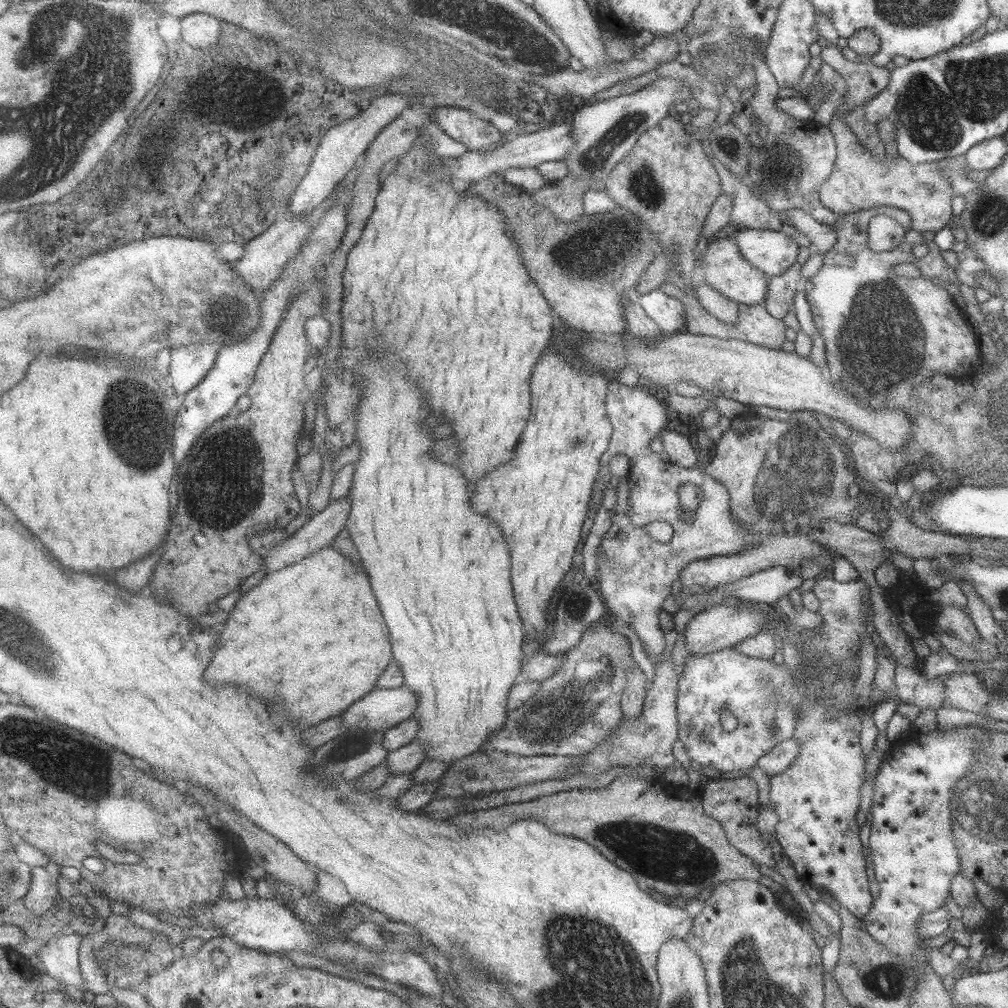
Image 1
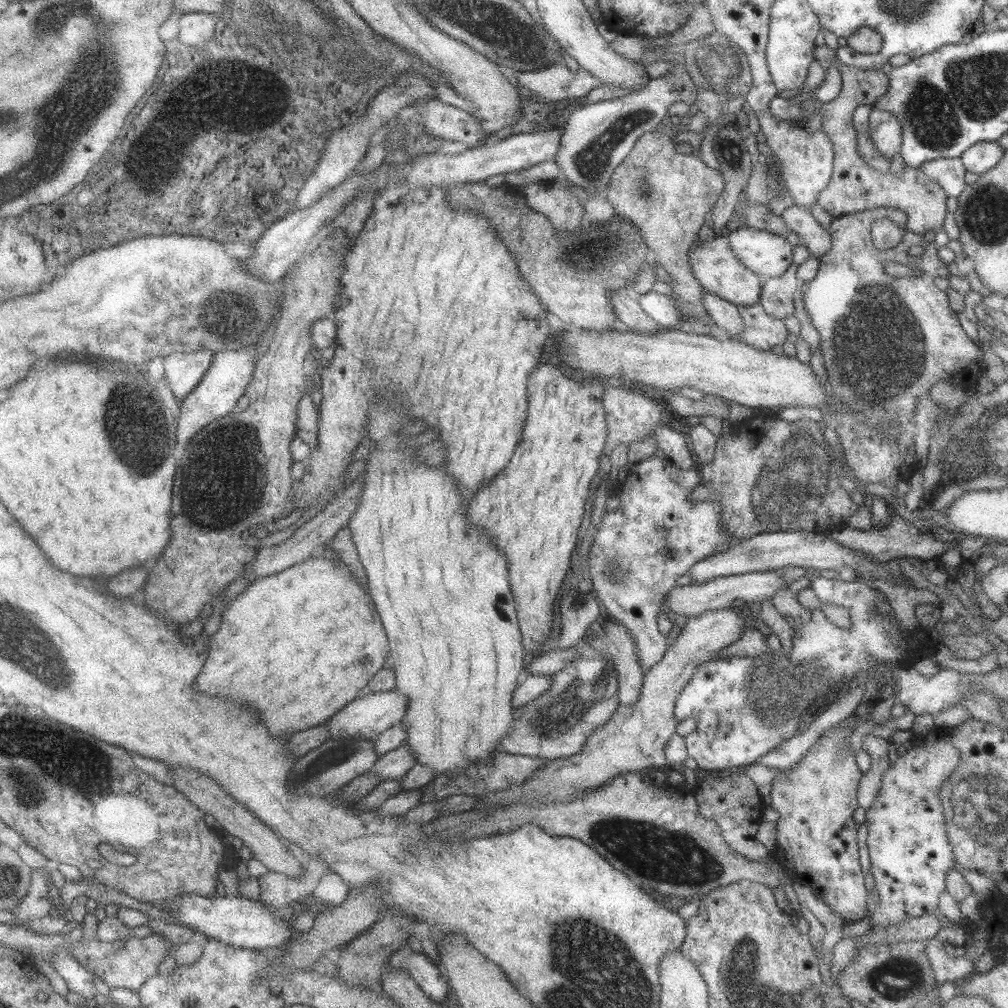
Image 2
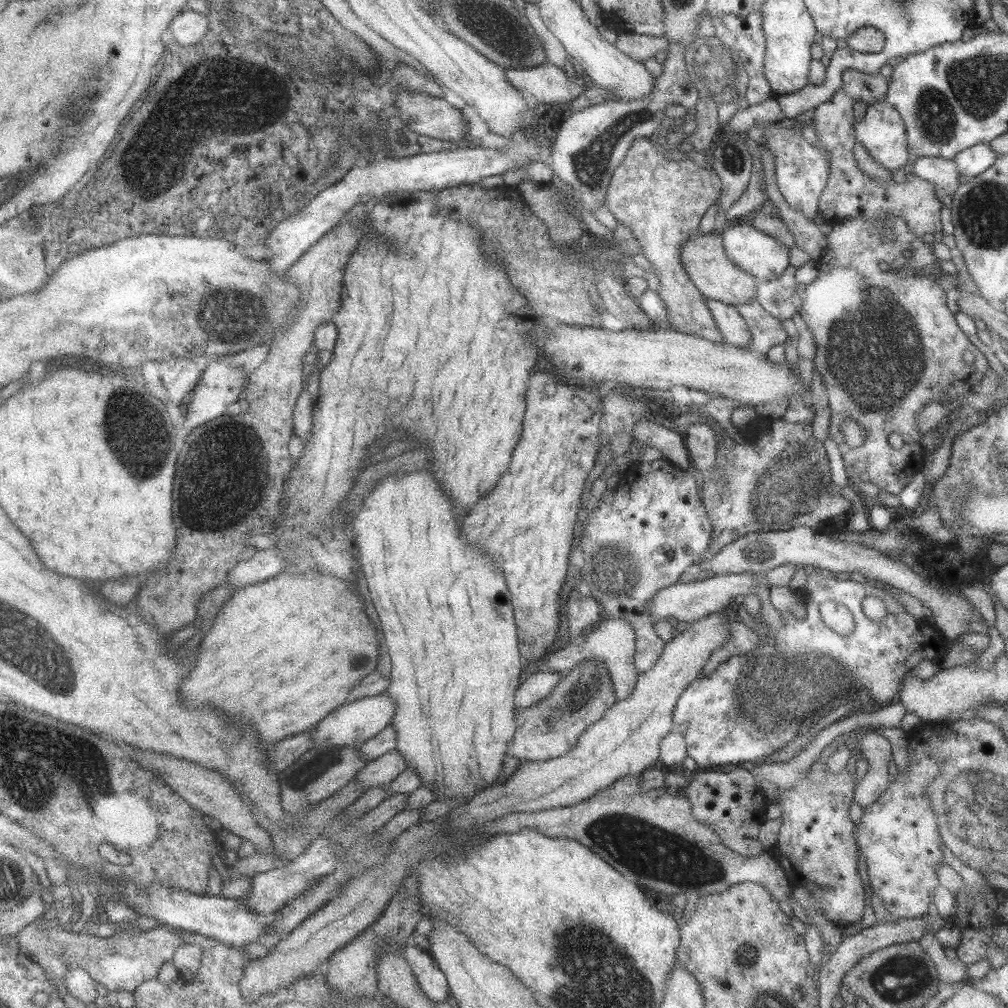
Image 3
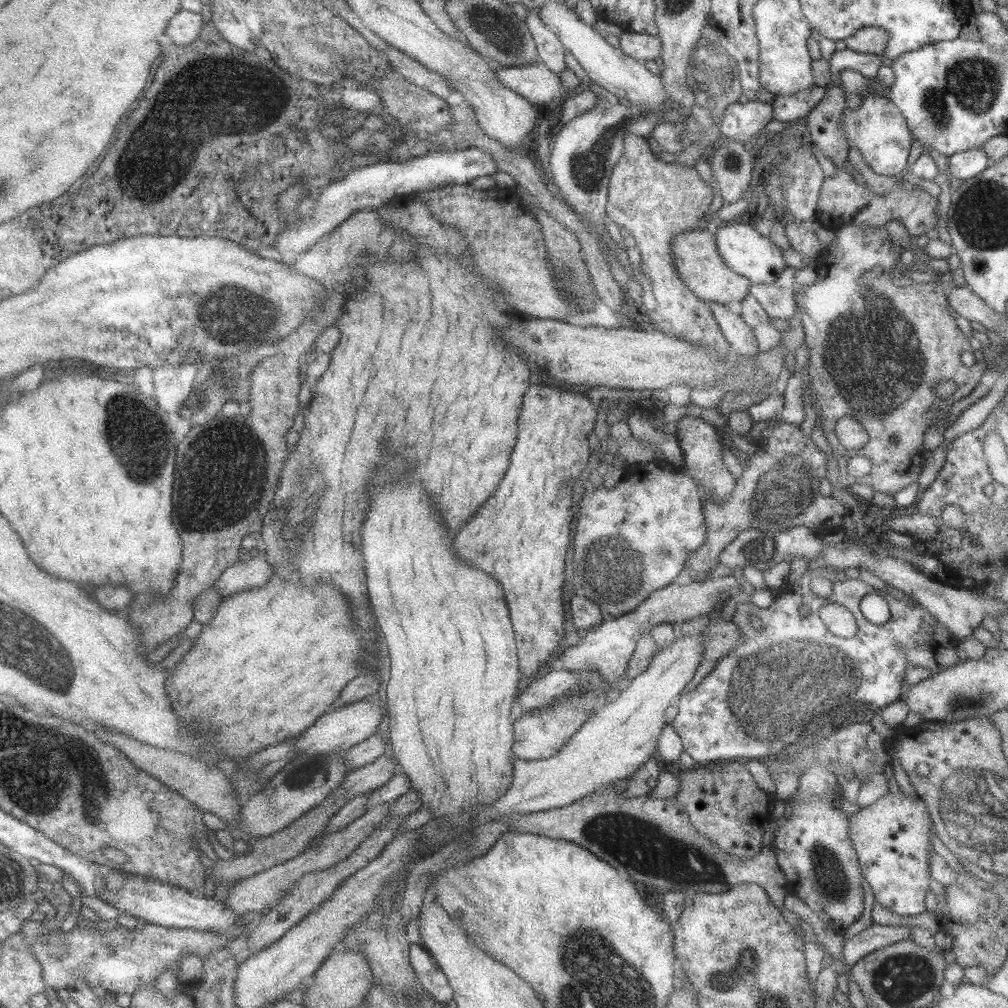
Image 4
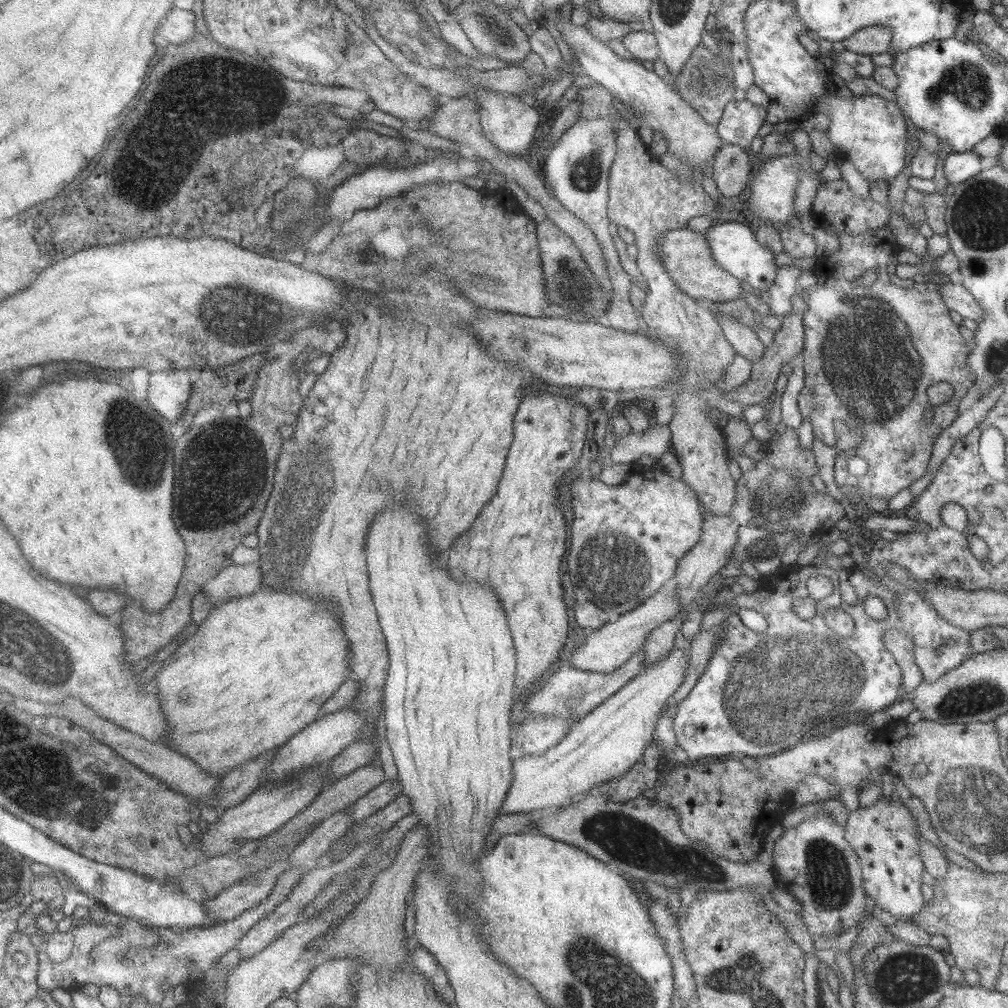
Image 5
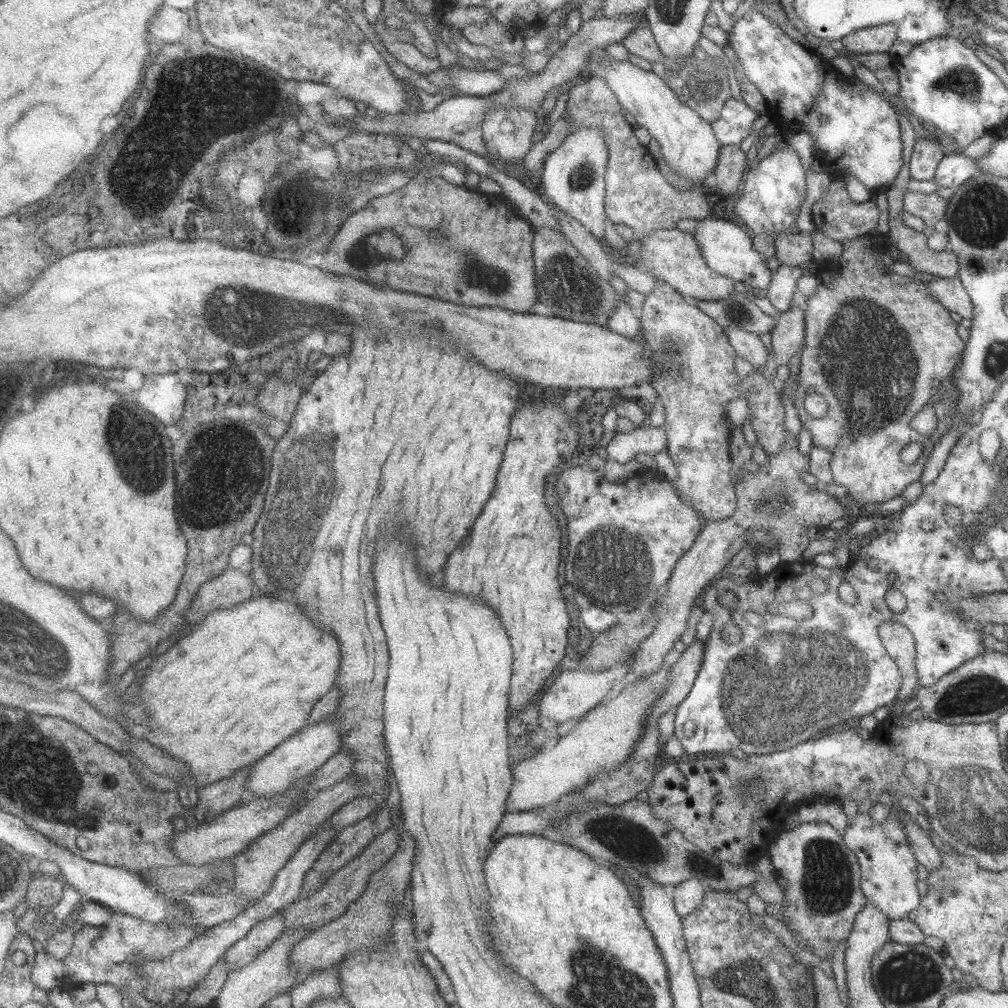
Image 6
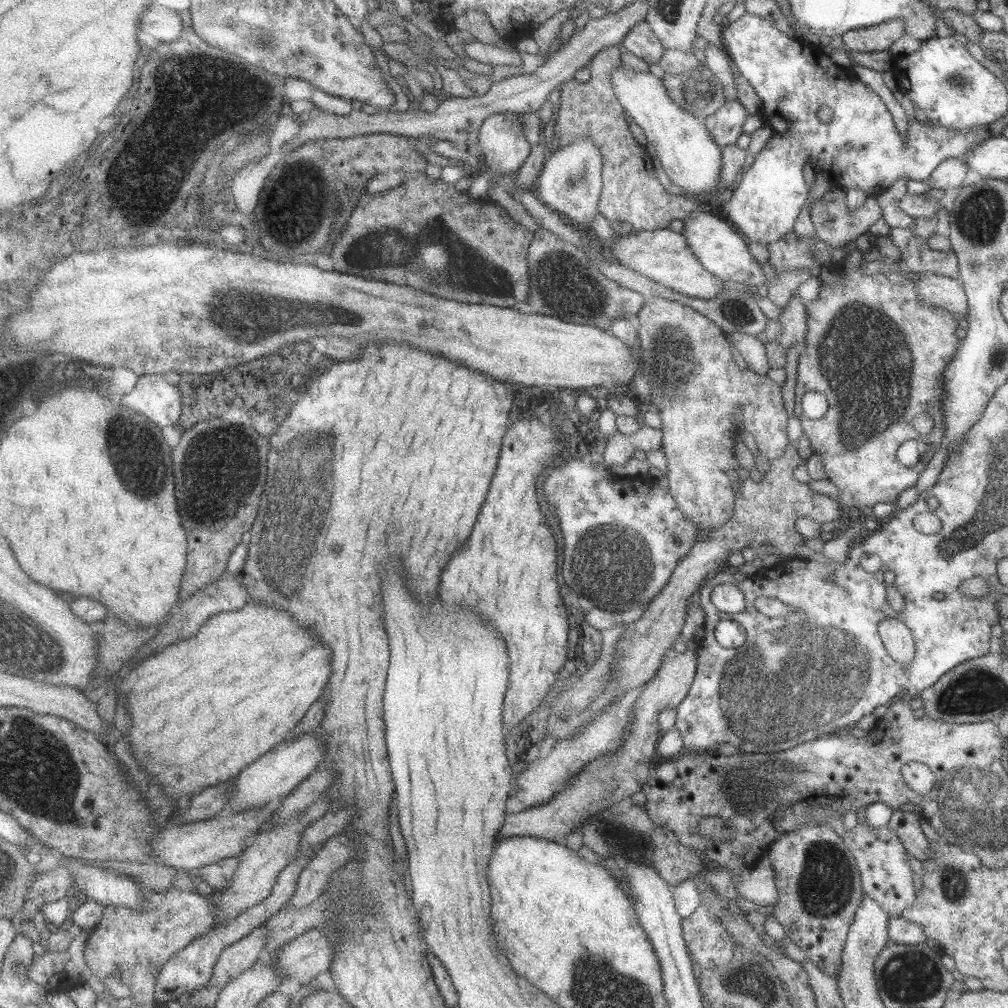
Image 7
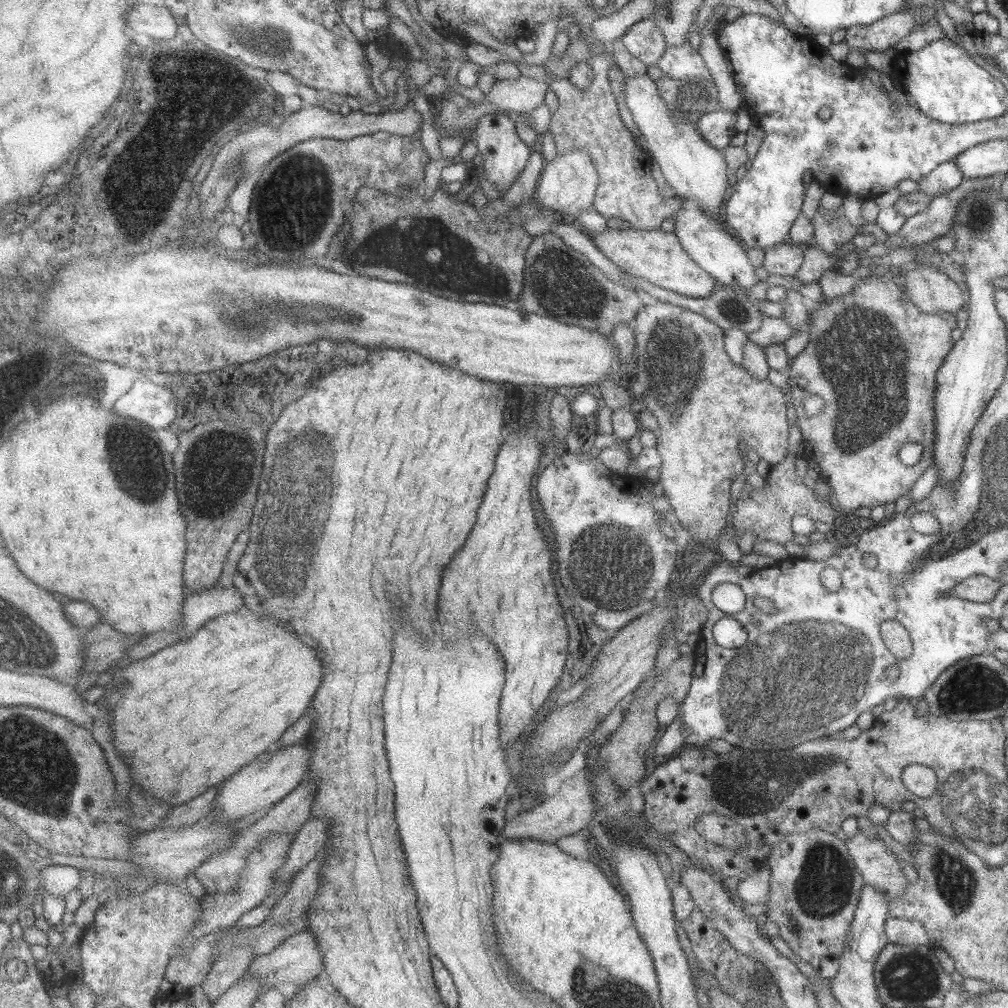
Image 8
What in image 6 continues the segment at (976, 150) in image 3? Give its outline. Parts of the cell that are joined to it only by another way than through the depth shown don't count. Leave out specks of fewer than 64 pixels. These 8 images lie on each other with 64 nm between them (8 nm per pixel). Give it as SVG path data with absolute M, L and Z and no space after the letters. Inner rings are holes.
M960 152L945 155L938 163L933 182L937 187L956 190L978 171L976 160L966 158Z

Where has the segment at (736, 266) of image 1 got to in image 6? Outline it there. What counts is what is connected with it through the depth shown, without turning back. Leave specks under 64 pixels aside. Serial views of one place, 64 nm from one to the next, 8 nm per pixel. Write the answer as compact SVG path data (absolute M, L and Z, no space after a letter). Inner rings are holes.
M677 228L652 231L646 238L643 238L643 241L639 243L632 241L629 247L631 250L627 250L625 255L632 266L637 266L641 270L647 269L647 274L659 277L661 281L665 281L684 298L722 300L739 288L731 278L714 273L705 266L705 259L701 257L701 249L698 249L695 238L692 234L681 232Z

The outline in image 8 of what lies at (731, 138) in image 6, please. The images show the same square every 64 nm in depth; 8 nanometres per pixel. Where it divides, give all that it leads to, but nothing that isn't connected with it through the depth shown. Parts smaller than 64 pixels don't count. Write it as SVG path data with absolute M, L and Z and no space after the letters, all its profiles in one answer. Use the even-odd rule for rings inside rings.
M717 108L713 112L703 114L695 122L701 139L713 146L713 148L726 148L730 138L736 133L735 118L736 109L727 110Z

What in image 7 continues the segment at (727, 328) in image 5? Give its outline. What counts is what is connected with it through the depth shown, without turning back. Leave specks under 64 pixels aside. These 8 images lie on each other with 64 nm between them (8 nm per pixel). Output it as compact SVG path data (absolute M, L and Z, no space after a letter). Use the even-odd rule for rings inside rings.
M742 332L729 333L737 352L747 364L749 372L765 375L770 370L768 349L756 336Z

